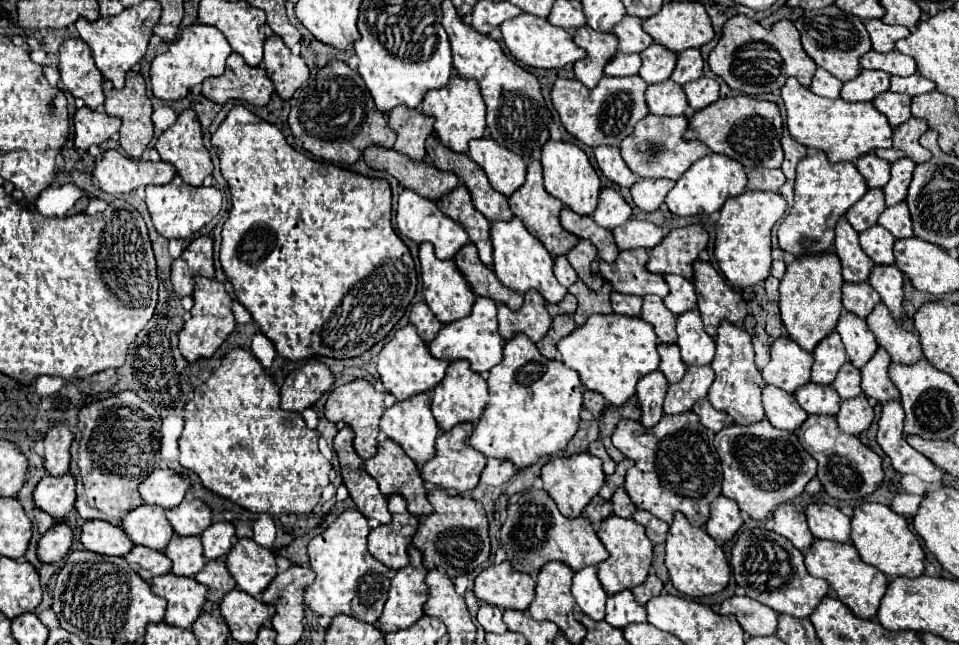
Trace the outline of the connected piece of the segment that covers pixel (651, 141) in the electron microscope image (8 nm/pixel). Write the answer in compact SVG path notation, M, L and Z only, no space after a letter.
M648 113L642 121L636 123L634 131L620 143L620 153L630 171L642 179L672 179L678 181L682 173L708 155L708 147L700 141L684 141L682 135L688 127L688 117L658 117Z

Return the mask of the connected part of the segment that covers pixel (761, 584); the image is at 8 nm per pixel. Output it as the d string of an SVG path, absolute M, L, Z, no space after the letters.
M764 529L744 531L732 549L730 565L734 571L734 581L746 591L748 597L782 615L796 619L810 617L816 605L828 595L828 583L824 579L812 577L806 571L804 555L778 533L768 533Z

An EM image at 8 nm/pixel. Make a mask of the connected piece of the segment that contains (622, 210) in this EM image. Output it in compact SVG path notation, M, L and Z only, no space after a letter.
M612 187L600 191L598 207L592 213L592 219L598 225L612 231L612 229L616 229L616 225L624 225L624 221L628 221L630 215L632 215L632 207L624 201L620 191L616 191Z

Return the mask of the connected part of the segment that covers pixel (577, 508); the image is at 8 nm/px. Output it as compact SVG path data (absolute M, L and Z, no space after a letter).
M580 453L574 457L554 457L542 467L540 477L544 481L544 491L556 501L560 513L568 519L576 519L584 513L584 507L592 501L592 497L598 495L606 479L602 471L602 461L590 453Z

